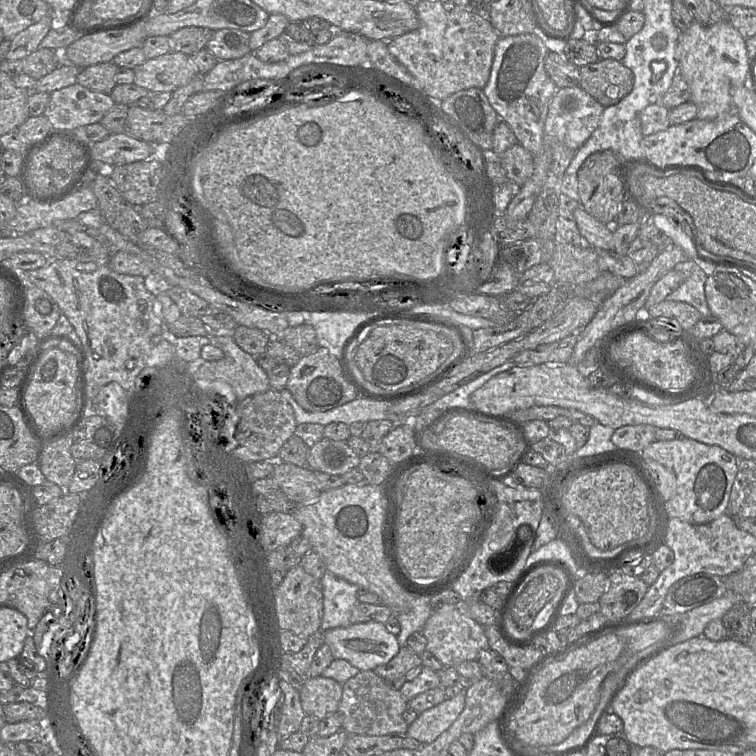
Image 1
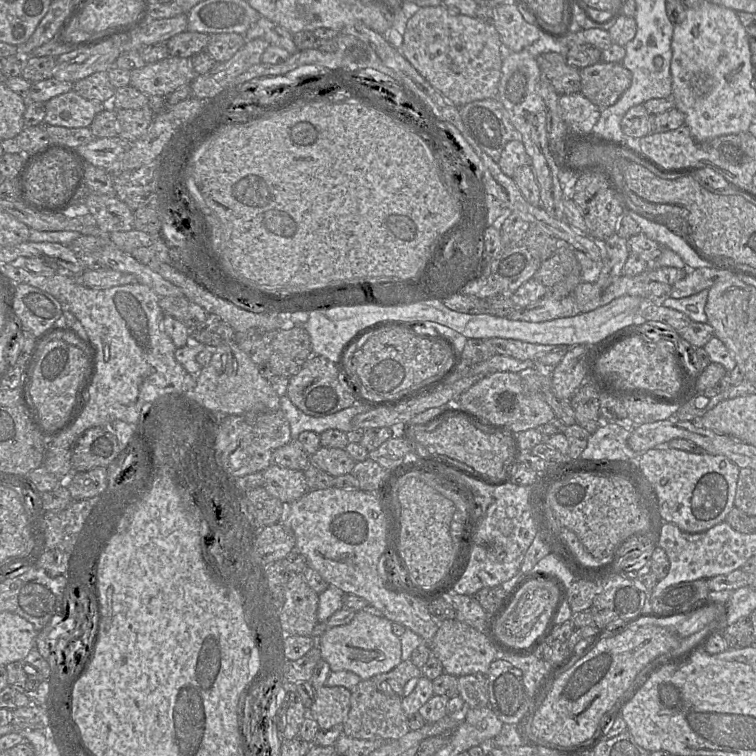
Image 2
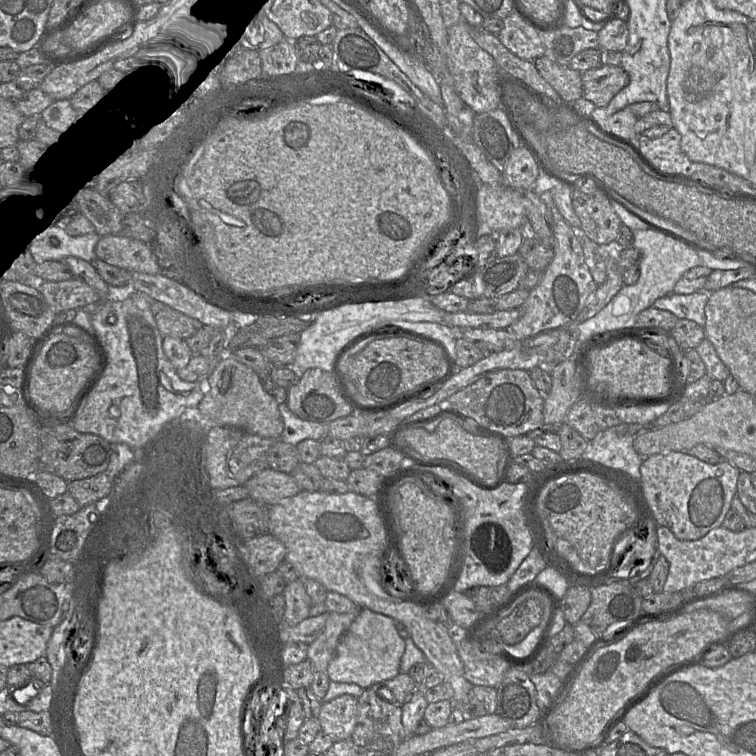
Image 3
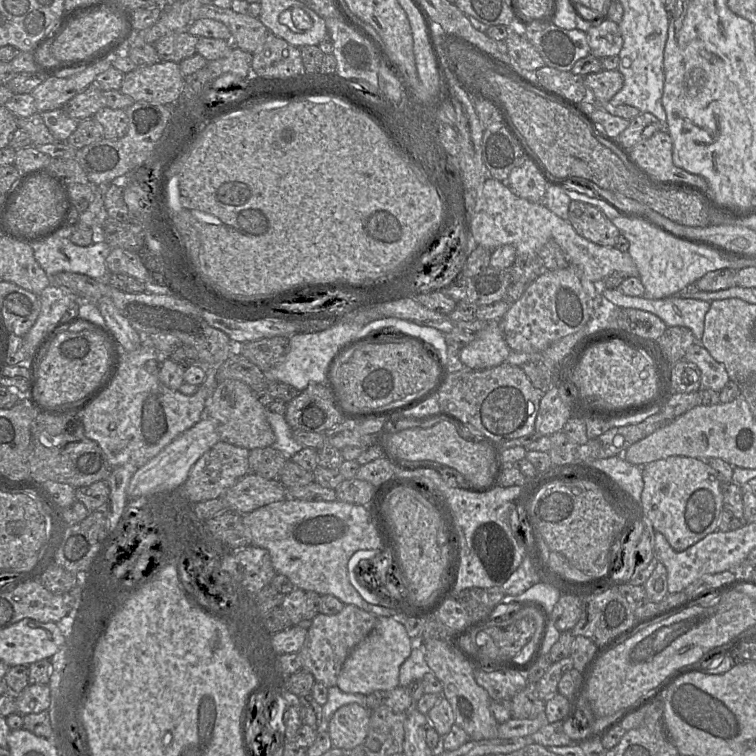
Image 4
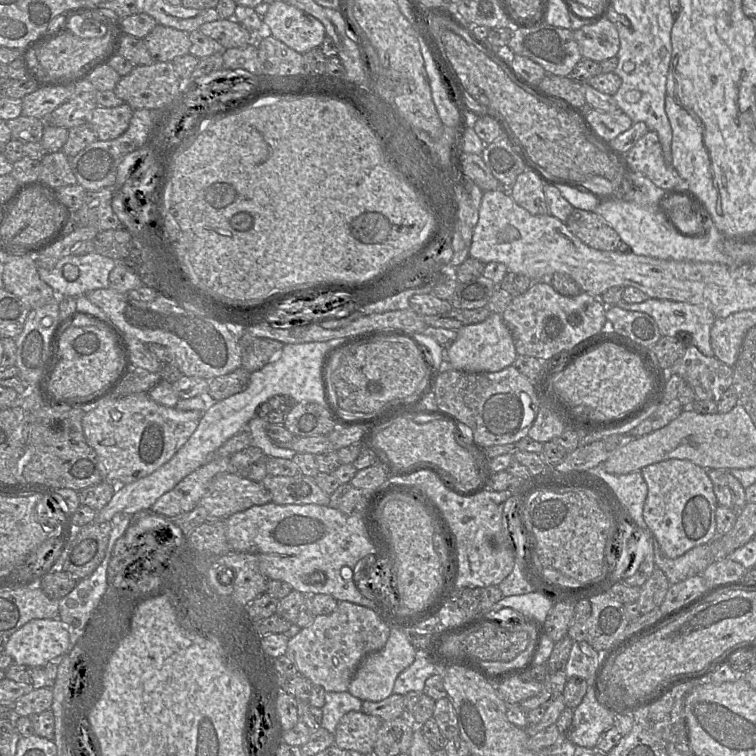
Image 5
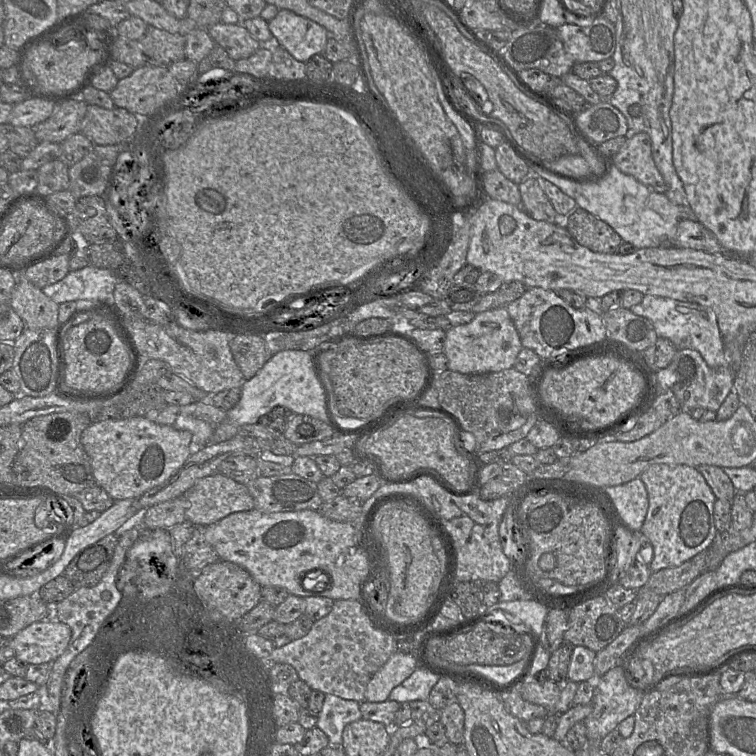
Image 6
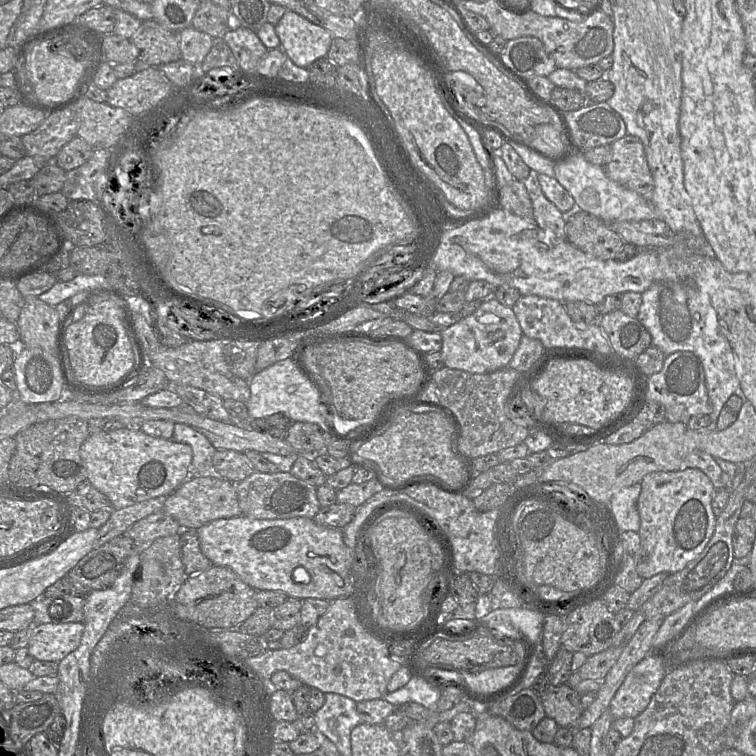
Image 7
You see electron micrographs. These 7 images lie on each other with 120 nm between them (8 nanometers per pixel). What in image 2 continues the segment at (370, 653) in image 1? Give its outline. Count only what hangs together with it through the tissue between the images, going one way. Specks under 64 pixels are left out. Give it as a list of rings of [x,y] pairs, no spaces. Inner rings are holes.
[[[371,606],[356,612],[346,625],[336,626],[317,638],[321,659],[326,661],[333,672],[350,671],[362,680],[386,673],[401,661],[401,640],[392,631],[392,621],[373,611]]]

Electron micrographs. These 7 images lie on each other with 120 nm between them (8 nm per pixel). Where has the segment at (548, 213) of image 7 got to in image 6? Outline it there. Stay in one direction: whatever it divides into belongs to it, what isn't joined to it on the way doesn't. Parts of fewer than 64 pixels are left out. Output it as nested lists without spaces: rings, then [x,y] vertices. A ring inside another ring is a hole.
[[[525,178],[519,185],[522,208],[533,219],[555,223],[556,211],[536,178]]]

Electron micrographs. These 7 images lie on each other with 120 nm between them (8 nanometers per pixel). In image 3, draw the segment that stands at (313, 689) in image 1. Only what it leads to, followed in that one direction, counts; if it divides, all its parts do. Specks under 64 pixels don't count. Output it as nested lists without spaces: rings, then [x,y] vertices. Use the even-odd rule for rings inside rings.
[[[343,694],[322,703],[319,715],[320,731],[335,741],[351,739],[358,717],[358,698]]]

